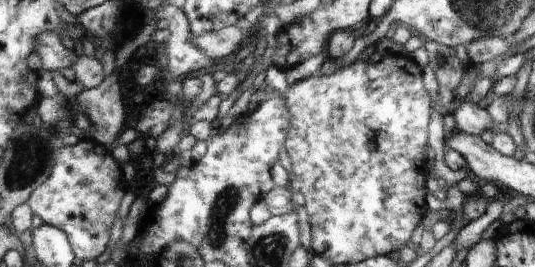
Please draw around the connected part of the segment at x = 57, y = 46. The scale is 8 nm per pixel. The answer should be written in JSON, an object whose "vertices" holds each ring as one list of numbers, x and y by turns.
{"vertices":[[53,32,39,34,37,40,35,52,48,63,50,71,63,70,63,68,69,68,75,63,75,52,65,48,57,34,53,34]]}

